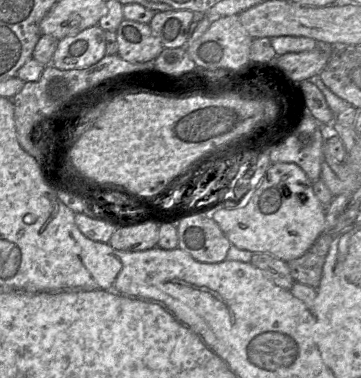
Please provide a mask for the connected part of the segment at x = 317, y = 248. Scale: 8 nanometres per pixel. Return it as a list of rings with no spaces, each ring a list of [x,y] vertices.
[[[325,231],[301,257],[286,262],[295,282],[317,289],[329,246],[335,235]]]

